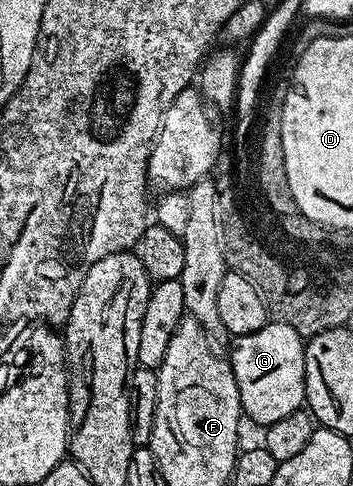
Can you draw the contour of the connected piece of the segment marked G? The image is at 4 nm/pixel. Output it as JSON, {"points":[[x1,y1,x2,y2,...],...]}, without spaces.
{"points":[[270,320,256,332,237,335,233,342,228,361,240,392,242,413,249,421,251,418,259,428,265,428,303,409,306,401,306,348,304,338,296,328]]}

